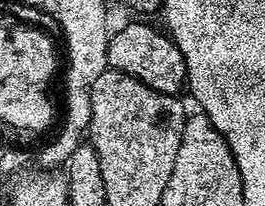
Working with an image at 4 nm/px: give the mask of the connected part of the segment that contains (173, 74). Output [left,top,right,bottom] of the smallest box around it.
[108,21,188,96]

